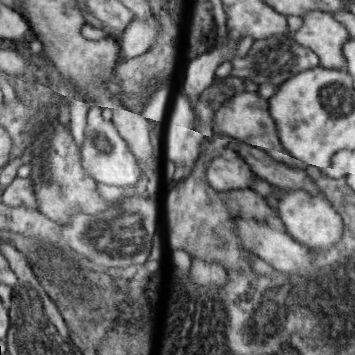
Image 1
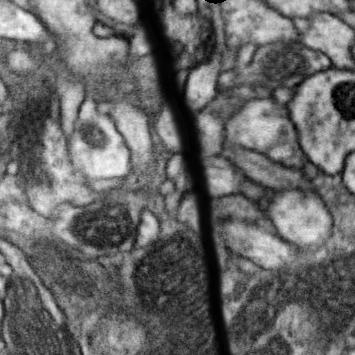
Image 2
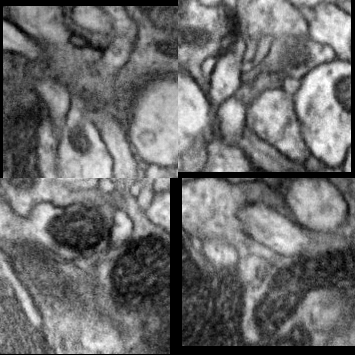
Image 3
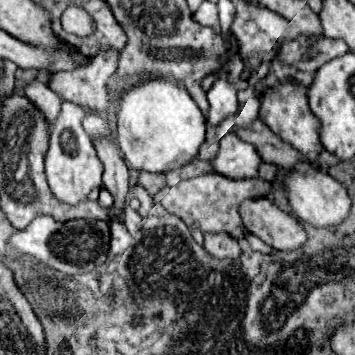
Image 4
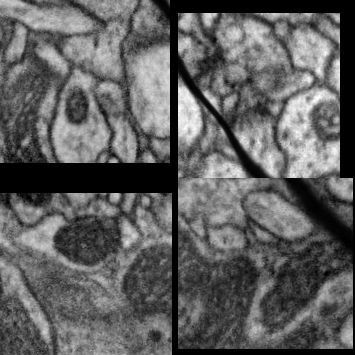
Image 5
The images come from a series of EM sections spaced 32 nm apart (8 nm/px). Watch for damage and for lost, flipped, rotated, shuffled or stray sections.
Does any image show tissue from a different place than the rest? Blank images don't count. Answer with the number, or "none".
none

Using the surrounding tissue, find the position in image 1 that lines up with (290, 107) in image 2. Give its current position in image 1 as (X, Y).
(272, 102)

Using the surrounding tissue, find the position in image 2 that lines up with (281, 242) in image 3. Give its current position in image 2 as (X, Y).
(260, 255)

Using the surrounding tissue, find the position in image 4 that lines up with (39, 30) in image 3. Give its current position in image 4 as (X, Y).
(30, 36)

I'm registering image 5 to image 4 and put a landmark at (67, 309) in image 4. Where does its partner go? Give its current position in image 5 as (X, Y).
(76, 307)

